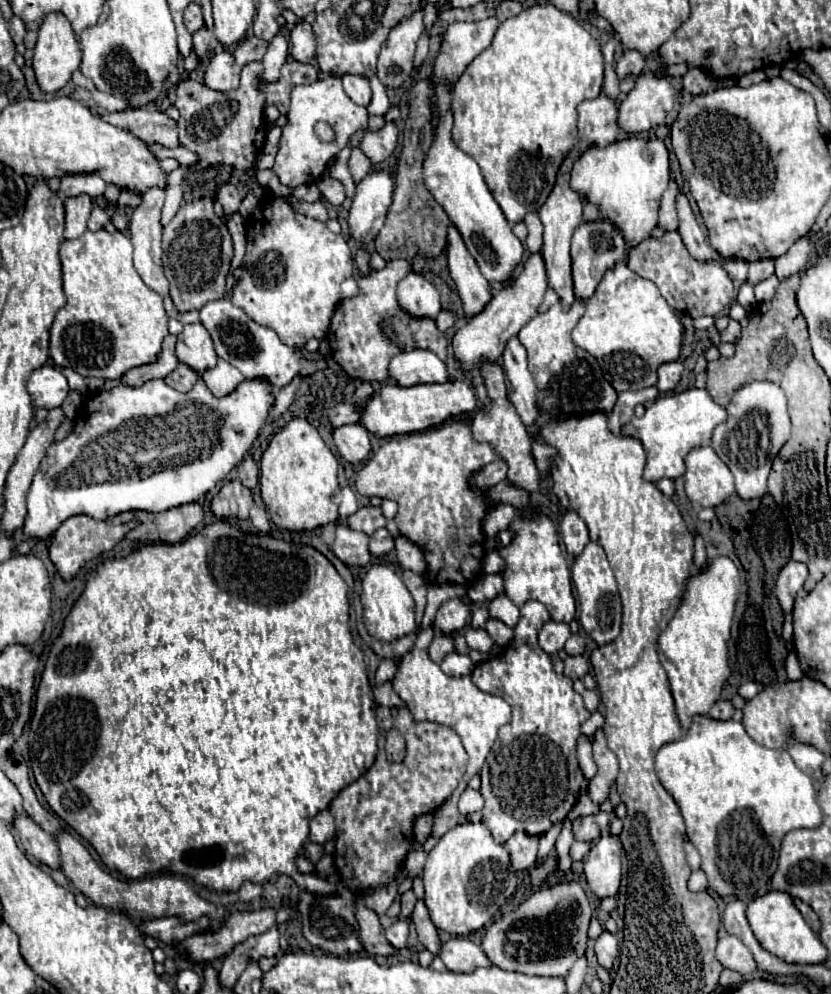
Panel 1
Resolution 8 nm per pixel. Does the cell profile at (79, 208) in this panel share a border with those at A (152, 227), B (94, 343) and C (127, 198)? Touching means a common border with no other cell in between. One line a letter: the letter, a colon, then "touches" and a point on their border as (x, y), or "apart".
A: apart
B: touches (76, 237)
C: apart

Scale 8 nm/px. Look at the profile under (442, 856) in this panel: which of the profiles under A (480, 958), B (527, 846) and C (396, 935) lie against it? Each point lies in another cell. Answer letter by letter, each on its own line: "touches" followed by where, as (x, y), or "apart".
A: touches (462, 936)
B: touches (509, 859)
C: apart

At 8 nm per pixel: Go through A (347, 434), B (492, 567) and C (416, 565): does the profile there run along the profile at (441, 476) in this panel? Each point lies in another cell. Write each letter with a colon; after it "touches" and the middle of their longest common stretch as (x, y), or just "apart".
A: touches (367, 458)
B: touches (481, 562)
C: touches (419, 547)

